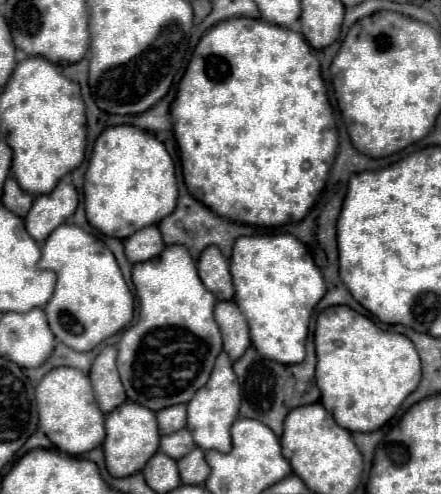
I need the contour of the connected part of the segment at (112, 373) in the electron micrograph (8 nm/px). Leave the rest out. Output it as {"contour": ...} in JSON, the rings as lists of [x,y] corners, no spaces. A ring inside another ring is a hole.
{"contour":[[[107,346],[95,358],[93,368],[89,372],[89,378],[91,378],[91,384],[93,384],[93,392],[95,392],[95,400],[97,400],[99,408],[105,414],[127,400],[115,360],[117,360],[117,348],[115,346]]]}

